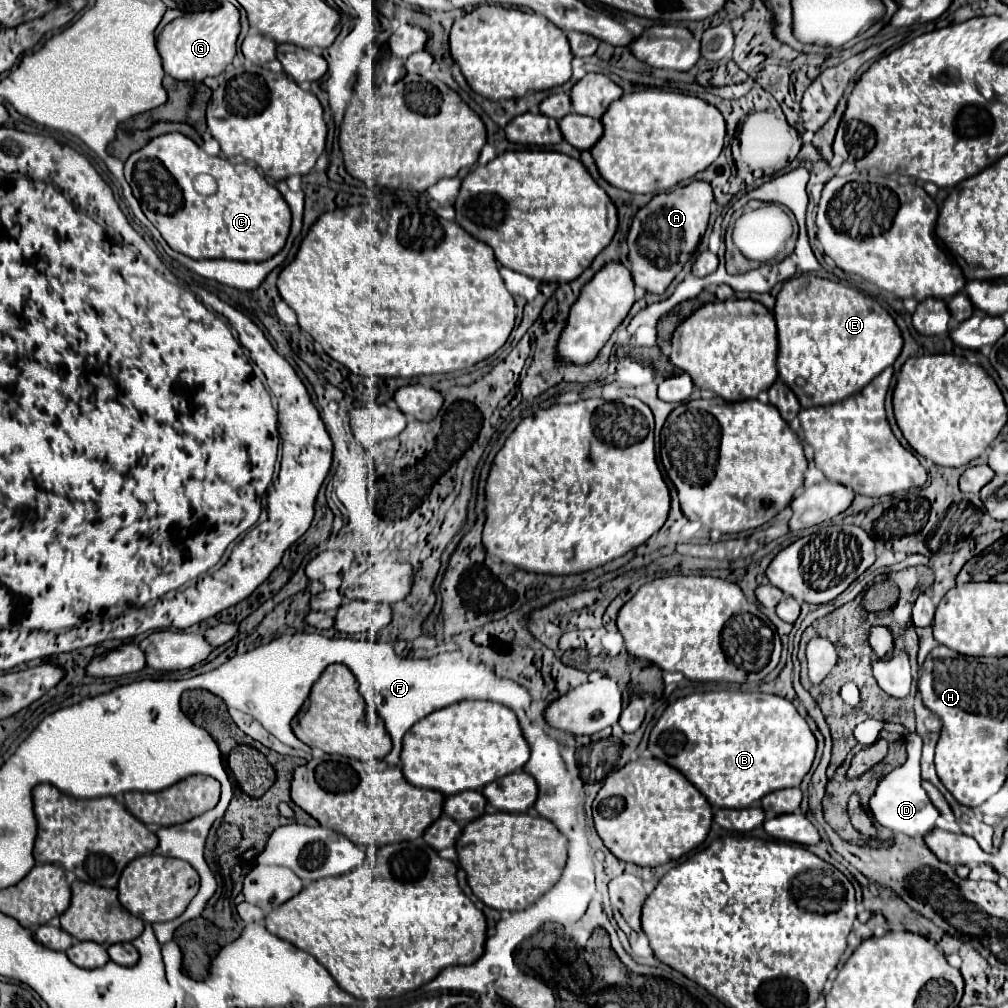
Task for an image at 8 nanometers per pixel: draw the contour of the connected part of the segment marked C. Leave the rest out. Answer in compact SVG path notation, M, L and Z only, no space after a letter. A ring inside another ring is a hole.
M179 132L157 136L151 142L147 142L141 150L133 152L125 162L125 180L129 182L133 196L139 200L143 214L161 232L163 240L175 252L181 252L189 258L227 258L243 262L261 262L275 256L289 236L291 212L275 186L267 184L267 180L249 164L233 164L227 158L207 156L191 138ZM197 174L215 176L217 192L211 196L201 196L193 188L193 176Z

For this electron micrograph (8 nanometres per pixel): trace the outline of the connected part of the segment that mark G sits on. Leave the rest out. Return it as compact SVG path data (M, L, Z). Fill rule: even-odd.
M223 2L217 10L211 12L185 14L171 20L155 40L165 74L183 82L201 82L207 76L219 76L227 64L231 64L237 52L235 42L239 30L239 10L231 2Z

